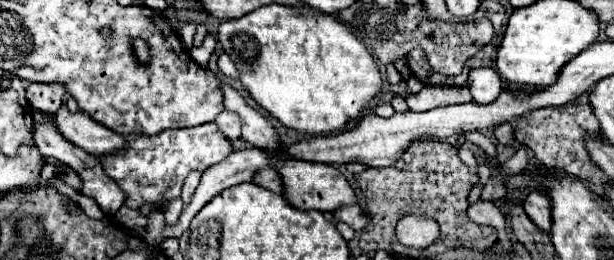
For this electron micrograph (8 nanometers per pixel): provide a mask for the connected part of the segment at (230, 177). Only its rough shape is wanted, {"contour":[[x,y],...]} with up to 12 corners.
{"contour":[[257,148],[233,152],[203,172],[179,222],[163,226],[165,238],[179,238],[211,198],[251,182],[261,166],[283,156]]}

